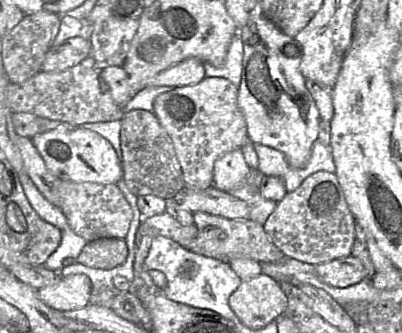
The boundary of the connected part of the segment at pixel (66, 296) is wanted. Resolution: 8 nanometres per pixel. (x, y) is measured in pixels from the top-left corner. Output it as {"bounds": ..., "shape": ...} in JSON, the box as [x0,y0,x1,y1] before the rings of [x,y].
{"bounds":[38,274,91,310],"shape":[[[85,274],[60,277],[57,282],[38,290],[38,296],[50,308],[79,310],[90,304],[91,281]]]}

